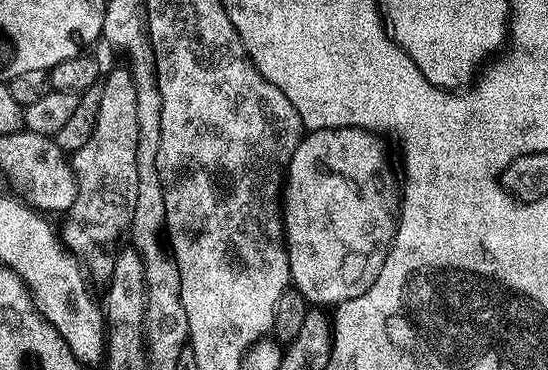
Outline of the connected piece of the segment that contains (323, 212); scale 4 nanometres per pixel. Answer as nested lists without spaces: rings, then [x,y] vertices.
[[[325,128],[303,135],[296,154],[292,154],[290,167],[284,176],[282,222],[286,238],[286,253],[290,261],[290,279],[307,305],[337,306],[364,294],[384,258],[388,258],[390,244],[398,229],[400,196],[397,191],[382,188],[382,180],[390,176],[390,164],[377,135],[363,128]]]

